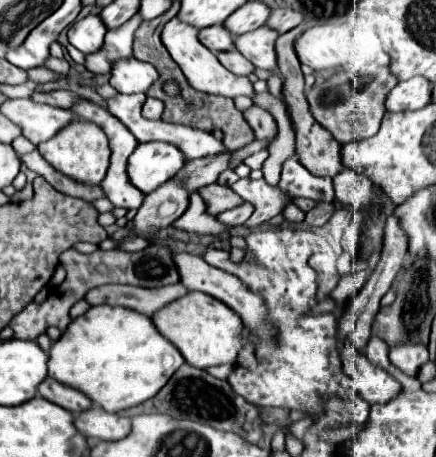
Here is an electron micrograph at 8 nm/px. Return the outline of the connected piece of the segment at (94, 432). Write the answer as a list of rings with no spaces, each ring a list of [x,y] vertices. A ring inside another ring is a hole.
[[[92,406],[80,414],[74,414],[74,424],[86,438],[98,440],[122,440],[132,432],[132,420],[120,414],[110,414],[100,406]]]

